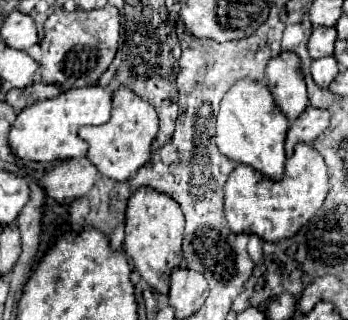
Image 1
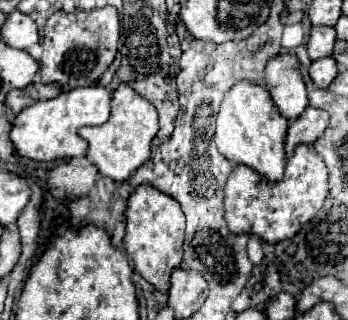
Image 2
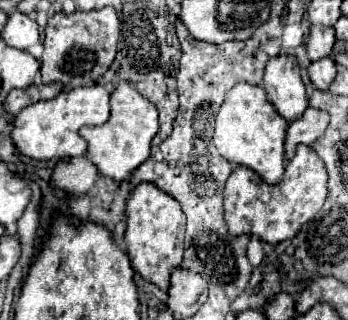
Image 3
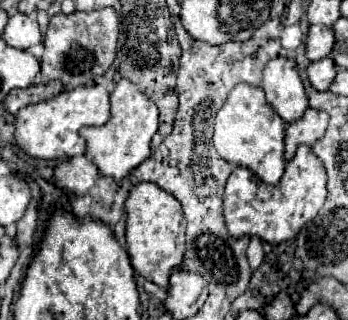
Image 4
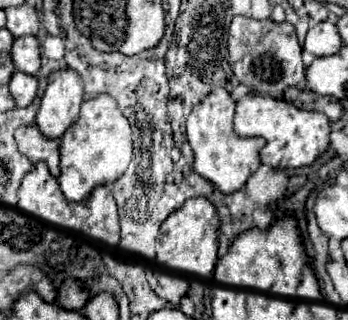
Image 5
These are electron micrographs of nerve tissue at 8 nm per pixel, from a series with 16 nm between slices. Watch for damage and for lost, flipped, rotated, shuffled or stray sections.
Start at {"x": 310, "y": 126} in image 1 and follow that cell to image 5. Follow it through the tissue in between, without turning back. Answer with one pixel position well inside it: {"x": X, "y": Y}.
{"x": 38, "y": 149}

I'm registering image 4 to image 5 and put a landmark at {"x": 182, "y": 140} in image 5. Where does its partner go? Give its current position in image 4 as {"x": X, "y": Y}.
{"x": 162, "y": 128}

